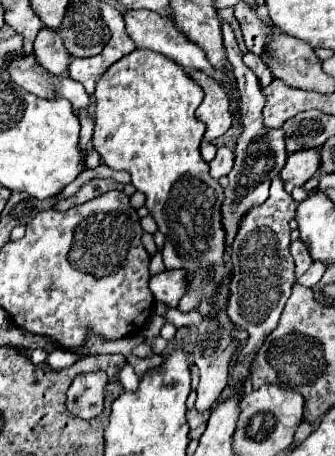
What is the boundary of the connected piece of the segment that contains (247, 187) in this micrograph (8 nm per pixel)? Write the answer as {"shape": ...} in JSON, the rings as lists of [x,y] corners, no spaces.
{"shape":[[[222,22],[222,34],[224,34],[224,48],[228,54],[228,62],[232,64],[234,70],[234,78],[238,82],[238,92],[240,92],[240,120],[244,122],[244,132],[238,138],[238,146],[236,146],[236,162],[234,168],[228,174],[230,184],[226,186],[226,198],[222,204],[222,222],[224,222],[224,230],[226,230],[226,244],[230,246],[236,230],[238,230],[238,222],[242,218],[242,214],[254,206],[254,204],[262,204],[268,198],[268,188],[270,188],[270,180],[282,170],[284,162],[286,162],[286,148],[284,148],[284,130],[266,130],[262,124],[262,108],[264,108],[264,94],[260,88],[260,82],[256,78],[256,74],[242,62],[242,52],[236,44],[234,32],[230,28],[228,22]]]}

